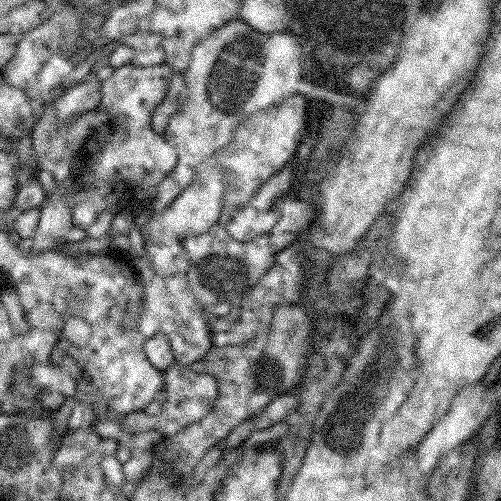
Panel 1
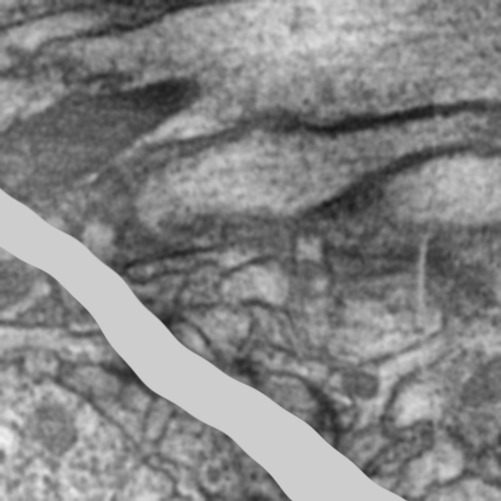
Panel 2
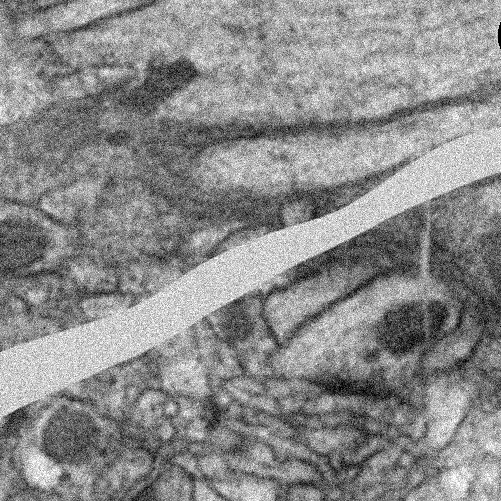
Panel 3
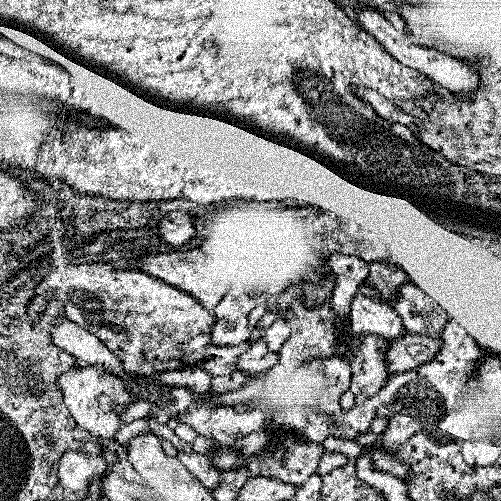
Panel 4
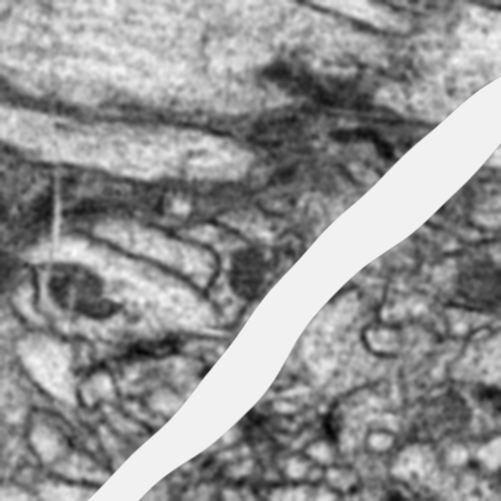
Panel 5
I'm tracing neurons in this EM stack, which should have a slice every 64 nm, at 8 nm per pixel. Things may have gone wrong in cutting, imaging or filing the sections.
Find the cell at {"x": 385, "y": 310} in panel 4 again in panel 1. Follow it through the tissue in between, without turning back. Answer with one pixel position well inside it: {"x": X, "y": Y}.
{"x": 158, "y": 351}

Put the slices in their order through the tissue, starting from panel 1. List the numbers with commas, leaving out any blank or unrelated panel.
1, 5, 3, 4, 2

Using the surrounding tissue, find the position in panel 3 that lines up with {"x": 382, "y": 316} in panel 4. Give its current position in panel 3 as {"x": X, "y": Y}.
{"x": 92, "y": 307}

